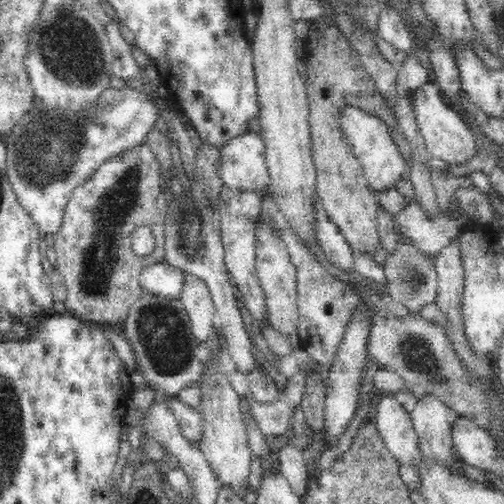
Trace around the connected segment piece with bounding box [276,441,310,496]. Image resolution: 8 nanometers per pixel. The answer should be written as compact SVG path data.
M289 441L276 450L276 458L280 465L280 474L286 478L295 494L302 496L306 492L306 478L310 469L304 463L302 450Z

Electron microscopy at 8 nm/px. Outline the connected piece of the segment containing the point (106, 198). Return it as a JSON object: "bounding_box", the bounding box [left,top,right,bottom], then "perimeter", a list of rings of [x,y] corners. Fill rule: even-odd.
{"bounding_box":[53,143,170,327],"perimeter":[[[145,143],[122,151],[117,157],[107,160],[97,171],[93,171],[85,183],[74,187],[65,205],[60,231],[54,235],[53,245],[57,259],[55,272],[64,277],[69,290],[64,302],[69,314],[115,327],[116,324],[124,322],[134,301],[141,298],[139,273],[145,266],[165,260],[165,216],[169,209],[162,210],[164,204],[170,205],[159,196],[158,161]],[[138,226],[148,227],[156,239],[154,251],[145,257],[135,254],[130,244],[130,234]]]}

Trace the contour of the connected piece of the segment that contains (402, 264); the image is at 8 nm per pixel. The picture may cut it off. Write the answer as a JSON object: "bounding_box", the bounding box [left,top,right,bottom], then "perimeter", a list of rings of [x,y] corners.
{"bounding_box":[384,238,437,313],"perimeter":[[[400,238],[398,240],[396,254],[390,260],[387,260],[384,266],[386,280],[392,299],[398,304],[406,306],[410,312],[414,313],[428,303],[434,302],[437,294],[437,276],[430,269],[432,265],[423,258],[422,251],[411,248]]]}

